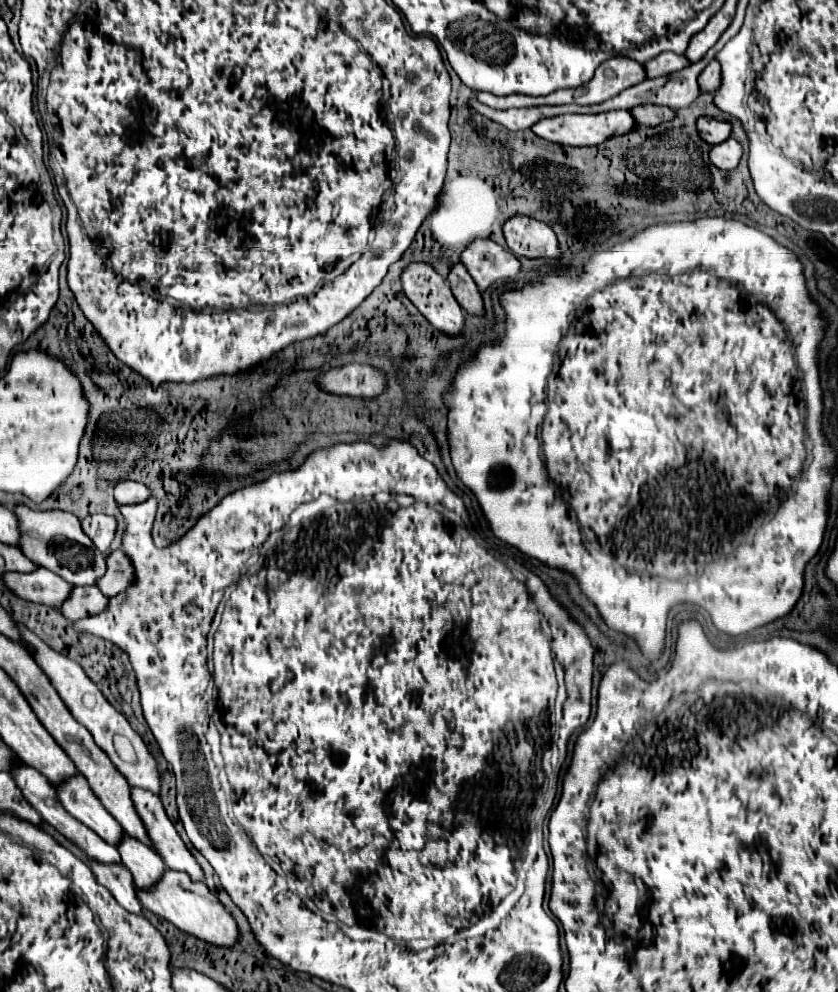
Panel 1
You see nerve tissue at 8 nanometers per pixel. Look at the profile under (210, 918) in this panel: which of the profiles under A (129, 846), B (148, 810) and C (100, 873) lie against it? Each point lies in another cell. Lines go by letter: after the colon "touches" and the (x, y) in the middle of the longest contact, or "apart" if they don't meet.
A: touches (154, 884)
B: touches (186, 874)
C: touches (139, 899)

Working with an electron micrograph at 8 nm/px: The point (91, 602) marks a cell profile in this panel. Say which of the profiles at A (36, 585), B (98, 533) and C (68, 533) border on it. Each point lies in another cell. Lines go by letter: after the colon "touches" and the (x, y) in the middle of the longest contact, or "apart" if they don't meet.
A: touches (67, 597)
B: apart
C: touches (84, 585)

